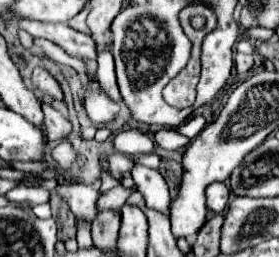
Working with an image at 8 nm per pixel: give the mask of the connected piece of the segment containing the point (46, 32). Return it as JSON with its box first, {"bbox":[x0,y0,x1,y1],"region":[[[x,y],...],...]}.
{"bbox":[19,18,97,60],"region":[[[19,18],[19,28],[27,30],[31,36],[41,36],[41,38],[55,42],[71,56],[81,56],[81,58],[89,58],[89,60],[97,58],[97,50],[93,46],[91,36],[73,30],[69,24],[51,24],[51,22]]]}

